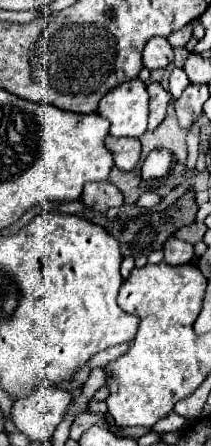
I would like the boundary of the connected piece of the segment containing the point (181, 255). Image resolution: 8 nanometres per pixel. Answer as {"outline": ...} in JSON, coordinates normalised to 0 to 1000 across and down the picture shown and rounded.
{"outline":[[[806,531],[777,545],[768,563],[777,563],[777,585],[806,594],[872,594],[872,590],[919,585],[919,549],[834,531]]]}

